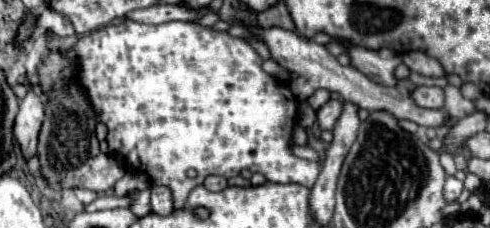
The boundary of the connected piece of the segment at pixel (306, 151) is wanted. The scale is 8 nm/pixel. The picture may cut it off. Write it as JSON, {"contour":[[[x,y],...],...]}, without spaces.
{"contour":[[[293,146],[293,154],[297,154],[299,158],[305,158],[305,160],[321,162],[321,156],[311,146]]]}

